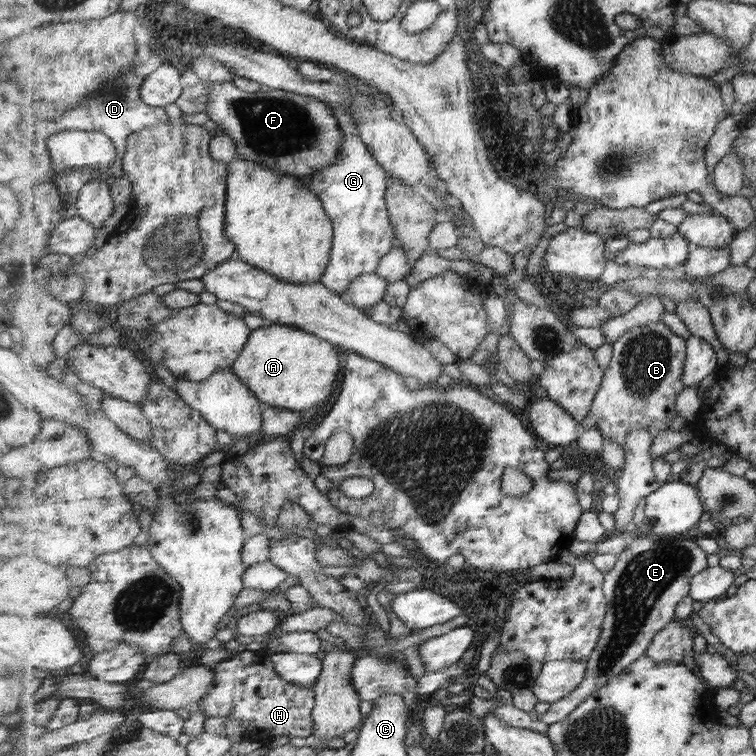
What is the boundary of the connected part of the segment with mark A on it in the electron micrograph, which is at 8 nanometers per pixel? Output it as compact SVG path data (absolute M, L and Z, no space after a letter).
M265 324L252 331L232 369L263 404L301 412L317 407L333 394L333 384L341 372L337 346L312 332L289 325Z

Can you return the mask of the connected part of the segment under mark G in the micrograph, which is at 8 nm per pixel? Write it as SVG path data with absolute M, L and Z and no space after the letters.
M344 132L341 146L337 148L337 160L311 174L308 187L317 193L334 226L332 259L321 282L341 296L345 296L347 287L357 277L375 273L381 260L394 248L395 224L389 216L386 200L389 176L360 136Z

